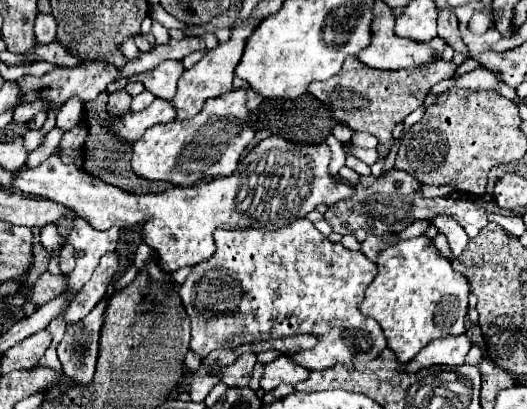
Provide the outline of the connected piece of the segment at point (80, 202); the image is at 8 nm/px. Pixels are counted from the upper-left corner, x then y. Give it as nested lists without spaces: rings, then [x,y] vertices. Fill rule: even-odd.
[[[272,134],[238,162],[234,174],[194,186],[172,186],[156,194],[132,194],[82,172],[74,164],[62,164],[60,154],[52,154],[38,168],[16,172],[16,188],[30,196],[72,206],[72,210],[86,218],[96,230],[140,226],[144,242],[158,252],[162,270],[174,272],[182,266],[208,260],[216,252],[214,230],[218,228],[278,230],[298,218],[306,218],[318,204],[332,206],[350,198],[356,188],[348,182],[338,182],[336,176],[330,174],[330,160],[332,152],[326,142],[296,144]]]

